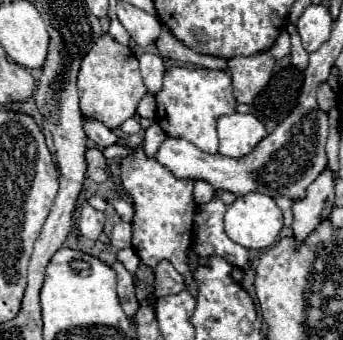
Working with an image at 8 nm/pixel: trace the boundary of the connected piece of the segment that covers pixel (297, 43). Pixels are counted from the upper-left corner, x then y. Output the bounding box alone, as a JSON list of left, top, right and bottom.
[287,26,309,70]

